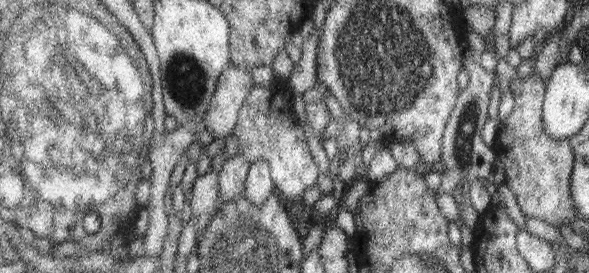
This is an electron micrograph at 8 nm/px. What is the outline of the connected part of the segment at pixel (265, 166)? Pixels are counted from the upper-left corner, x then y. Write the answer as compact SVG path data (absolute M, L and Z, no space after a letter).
M266 161L254 163L246 179L243 197L252 206L262 206L274 192L276 192L276 188L271 175L270 163Z

